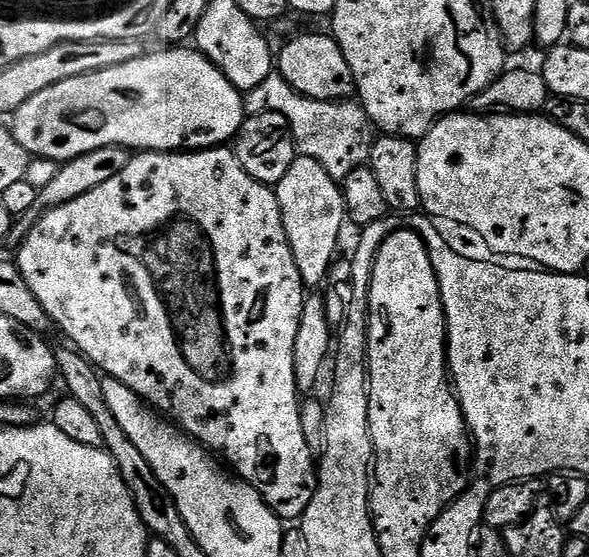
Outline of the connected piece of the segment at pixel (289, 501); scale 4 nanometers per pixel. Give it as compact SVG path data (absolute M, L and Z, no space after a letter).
M215 147L181 152L137 152L135 156L128 160L126 167L122 167L122 171L118 171L118 175L114 175L114 179L109 179L106 183L102 183L102 187L94 187L94 191L86 191L86 195L82 195L79 199L74 199L62 207L49 209L48 212L41 217L39 223L29 231L26 240L19 242L18 249L20 249L18 264L20 273L24 276L24 282L30 287L30 291L34 291L38 303L42 303L42 307L46 311L48 318L52 320L53 326L55 326L57 330L60 328L61 331L73 341L69 342L71 342L79 352L83 353L84 356L96 366L101 374L126 383L126 387L130 387L130 391L134 391L138 394L145 403L151 405L153 409L159 411L165 418L175 422L189 437L199 441L205 449L211 451L217 458L227 462L243 480L247 481L249 485L253 485L253 487L260 492L262 499L274 510L277 517L281 519L287 519L287 517L296 517L296 519L303 518L306 507L310 507L310 499L316 490L317 474L317 470L314 468L314 450L306 443L306 435L302 435L302 423L300 422L300 407L302 401L298 396L294 373L294 345L298 334L299 320L302 317L306 300L306 293L304 293L306 292L306 286L302 275L298 271L298 263L294 263L294 255L288 246L286 231L282 223L282 215L280 214L275 192L262 182L255 181L255 179L241 167L240 160L236 158L235 152L233 152L231 148Z

